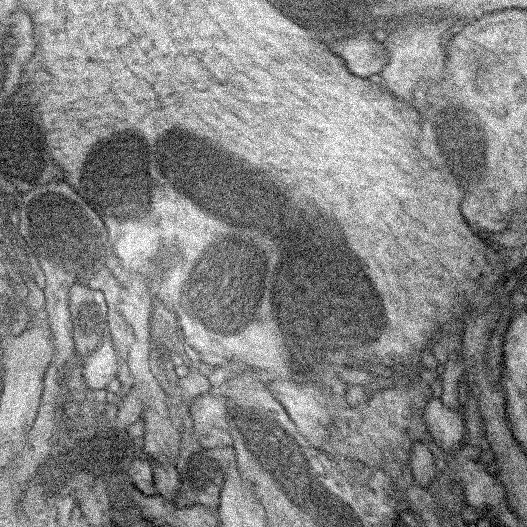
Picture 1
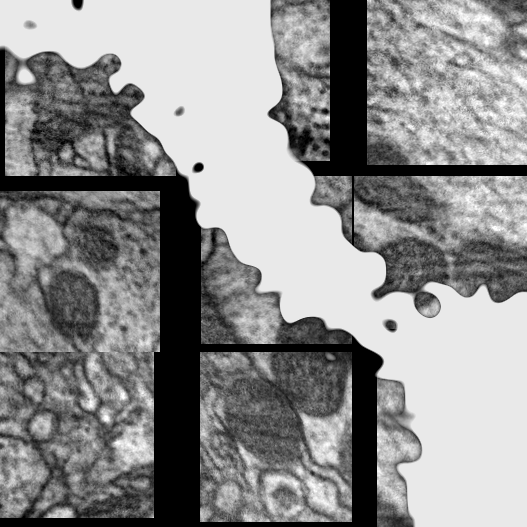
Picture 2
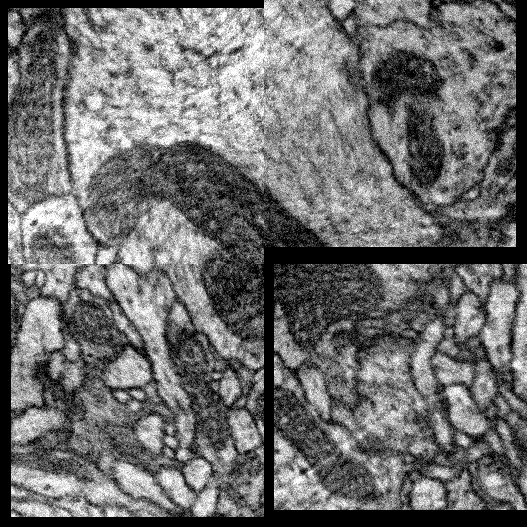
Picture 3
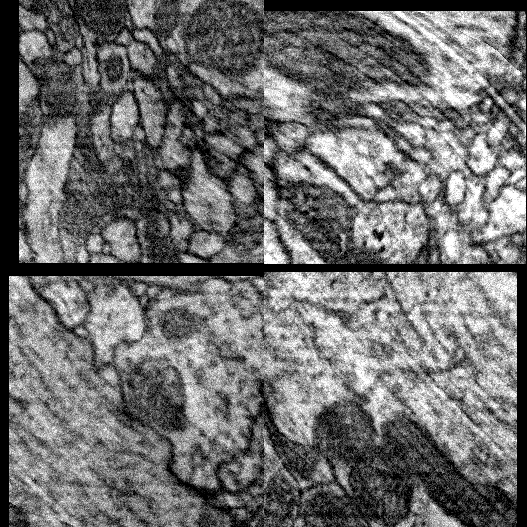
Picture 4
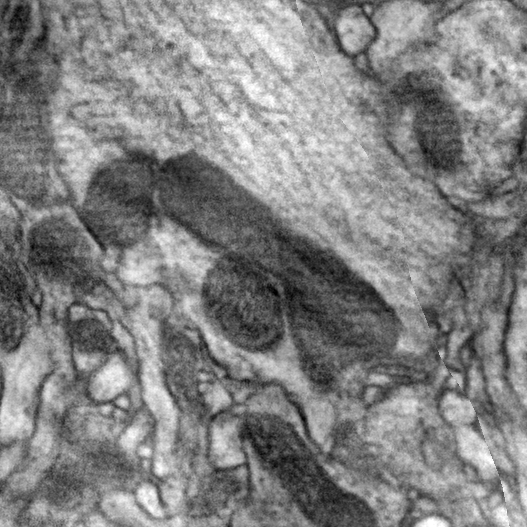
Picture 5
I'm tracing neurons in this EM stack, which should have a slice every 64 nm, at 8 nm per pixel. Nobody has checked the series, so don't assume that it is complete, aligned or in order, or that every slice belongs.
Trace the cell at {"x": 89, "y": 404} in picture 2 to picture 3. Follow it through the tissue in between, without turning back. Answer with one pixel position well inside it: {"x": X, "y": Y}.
{"x": 450, "y": 371}

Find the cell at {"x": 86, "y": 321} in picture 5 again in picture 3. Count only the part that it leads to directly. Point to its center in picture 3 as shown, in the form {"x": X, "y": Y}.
{"x": 89, "y": 316}

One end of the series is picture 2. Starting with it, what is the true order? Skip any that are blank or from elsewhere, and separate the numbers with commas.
2, 4, 1, 5, 3

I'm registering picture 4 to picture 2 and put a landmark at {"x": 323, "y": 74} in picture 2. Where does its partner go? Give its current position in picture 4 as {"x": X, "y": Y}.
{"x": 386, "y": 197}

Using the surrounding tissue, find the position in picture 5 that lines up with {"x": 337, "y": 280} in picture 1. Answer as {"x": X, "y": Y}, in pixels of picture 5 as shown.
{"x": 346, "y": 304}

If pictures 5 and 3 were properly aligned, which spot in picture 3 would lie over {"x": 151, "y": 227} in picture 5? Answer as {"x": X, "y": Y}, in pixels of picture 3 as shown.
{"x": 143, "y": 214}

